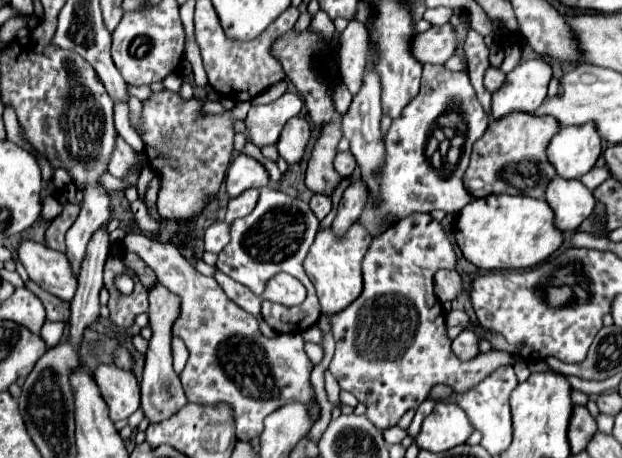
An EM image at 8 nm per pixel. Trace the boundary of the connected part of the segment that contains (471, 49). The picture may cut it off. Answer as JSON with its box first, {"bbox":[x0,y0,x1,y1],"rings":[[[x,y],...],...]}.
{"bbox":[464,29,492,115],"rings":[[[470,29],[464,51],[466,51],[466,55],[468,55],[468,75],[470,75],[472,87],[474,87],[476,95],[478,95],[478,101],[482,103],[484,113],[486,113],[486,115],[492,115],[492,109],[490,109],[490,97],[492,97],[492,95],[490,95],[490,93],[484,89],[484,85],[482,85],[482,77],[484,77],[486,69],[490,67],[490,63],[488,63],[490,49],[488,49],[488,45],[484,43],[484,37]]]}

